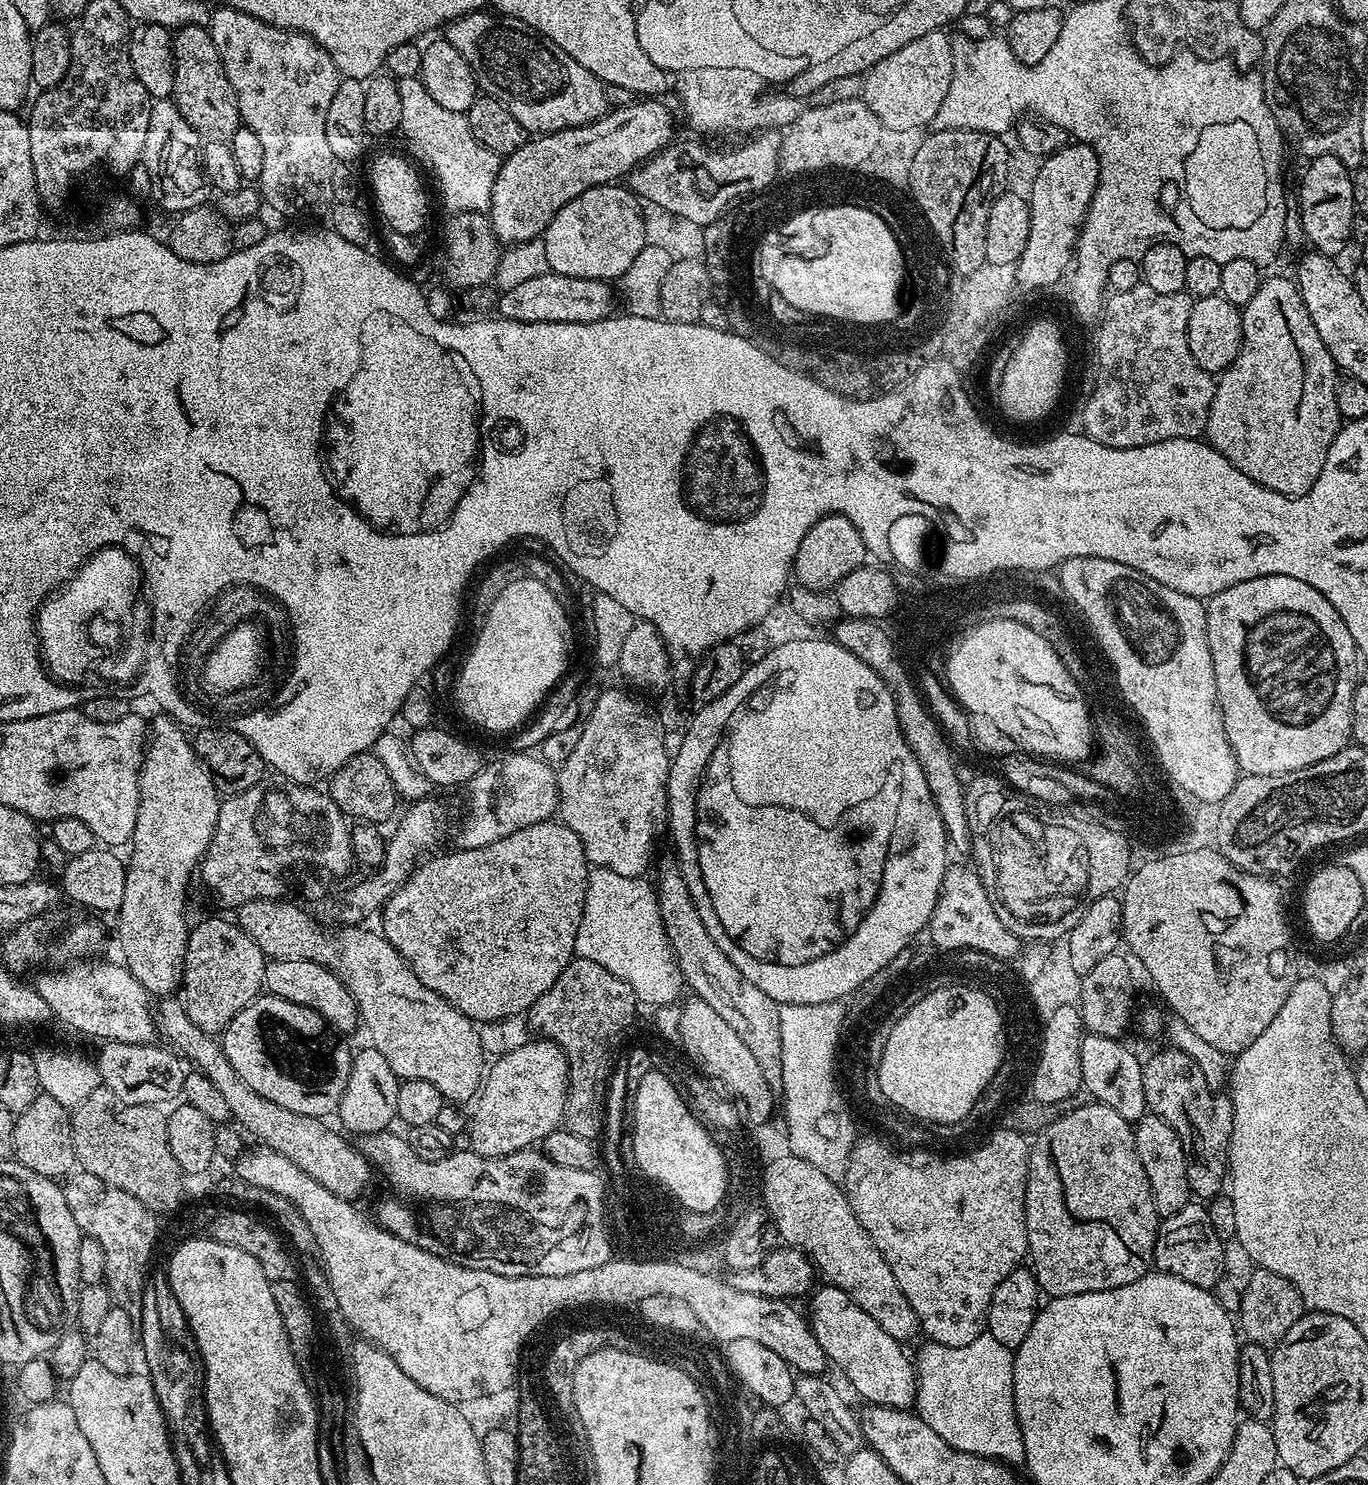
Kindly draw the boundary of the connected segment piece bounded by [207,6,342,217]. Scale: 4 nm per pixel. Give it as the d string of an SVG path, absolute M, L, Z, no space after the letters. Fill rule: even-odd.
M223 6L217 8L217 12L215 9L211 13L207 29L214 46L218 46L226 78L230 78L230 86L234 86L243 127L254 130L254 134L258 134L258 139L262 141L263 165L258 191L263 203L284 216L327 217L334 203L334 159L329 139L326 138L326 114L342 79L334 66L334 58L330 58L327 50L303 32L275 28L242 10Z

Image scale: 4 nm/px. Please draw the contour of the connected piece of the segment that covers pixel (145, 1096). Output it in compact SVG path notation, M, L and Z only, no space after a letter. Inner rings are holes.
M107 1042L100 1052L100 1057L95 1057L96 1069L100 1072L100 1082L103 1087L108 1088L118 1098L127 1104L154 1104L157 1106L167 1105L167 1100L175 1101L184 1091L184 1077L186 1075L186 1064L171 1047L159 1048L159 1043L150 1044L127 1044L126 1042Z

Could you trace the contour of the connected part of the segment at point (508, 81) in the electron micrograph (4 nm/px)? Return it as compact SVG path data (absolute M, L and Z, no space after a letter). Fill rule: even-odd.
M488 10L470 12L466 16L459 16L447 25L446 38L450 46L458 49L466 58L466 62L470 62L479 91L485 96L492 96L498 102L502 102L502 106L506 106L506 110L510 110L510 114L518 118L525 133L543 134L567 128L580 128L584 124L602 118L605 112L609 111L610 105L604 81L590 74L586 66L574 62L574 58L570 58L566 50L554 46L554 42L545 40L539 35L530 34L526 22L518 18L493 14Z

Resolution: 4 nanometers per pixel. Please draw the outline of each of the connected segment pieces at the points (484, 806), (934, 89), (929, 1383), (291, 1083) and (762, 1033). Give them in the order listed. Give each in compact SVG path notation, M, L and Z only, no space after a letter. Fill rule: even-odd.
M515 750L509 753L493 764L492 761L485 763L480 773L468 781L468 813L456 832L457 849L490 846L490 842L498 842L498 838L506 838L518 830L526 830L526 826L551 820L557 815L560 802L557 769L541 760L539 755Z
M942 30L924 34L864 73L862 99L885 128L901 132L931 125L953 74L952 40L946 35Z
M982 1335L966 1346L942 1346L924 1342L920 1353L915 1353L916 1403L915 1411L954 1450L962 1450L975 1456L989 1456L992 1460L1003 1460L1009 1466L1023 1465L1024 1443L1022 1430L1018 1426L1016 1407L1012 1397L1014 1386L1013 1349L1002 1346L998 1338Z
M261 994L232 1019L228 1029L222 1033L222 1047L238 1078L242 1078L254 1094L262 1094L262 1098L278 1102L278 1106L286 1106L286 1110L294 1110L294 1114L328 1118L340 1107L354 1055L353 1049L348 1049L336 1039L340 1039L337 1033L314 1010L298 1006L298 1002L290 1002L281 996Z
M668 854L661 860L659 857L655 872L654 887L656 901L660 904L660 917L664 923L666 938L672 943L672 953L676 955L676 967L683 974L685 985L696 991L693 992L695 999L714 1006L714 1011L734 1029L734 1034L738 1034L738 1038L742 1038L742 1042L746 1042L750 1054L754 1054L758 1066L762 1066L762 1074L766 1074L766 1082L769 1086L774 1090L783 1089L782 1026L778 1026L780 1005L774 1002L774 998L769 998L763 990L758 990L758 986L754 986L754 982L750 982L750 978L746 978L746 974L742 974L742 970L738 970L738 966L734 966L734 962L730 962L730 958L726 958L726 954L722 954L722 950L718 950L718 942L714 942L714 938L710 938L710 933L707 932L702 917L698 914L698 906L694 904L690 886L686 884L684 871L680 869L680 863L676 860L675 855Z

